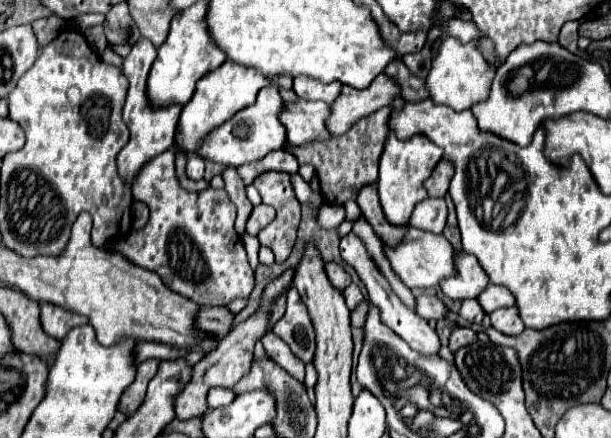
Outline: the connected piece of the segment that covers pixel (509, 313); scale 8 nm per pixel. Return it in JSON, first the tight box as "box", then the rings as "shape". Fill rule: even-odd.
{"box":[490,308,524,336],"shape":[[[498,308],[498,310],[494,310],[490,314],[490,320],[492,320],[492,326],[496,330],[500,330],[502,334],[518,336],[524,330],[522,318],[518,316],[518,310],[516,308]]]}

